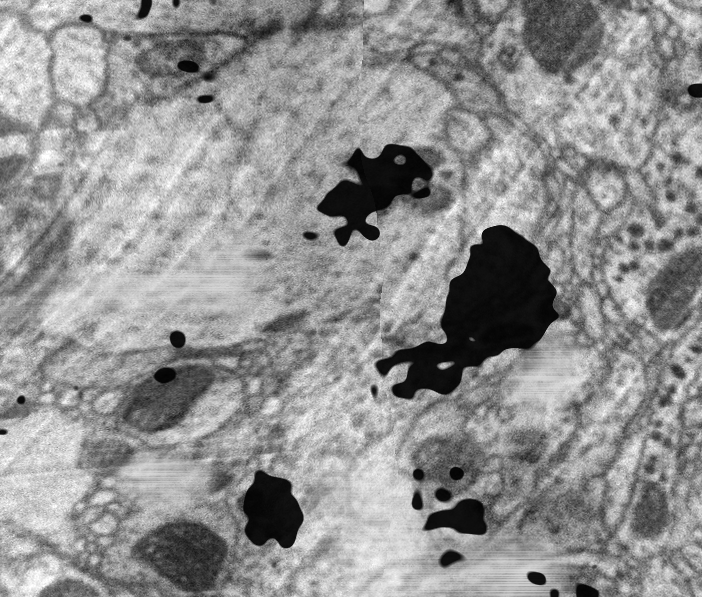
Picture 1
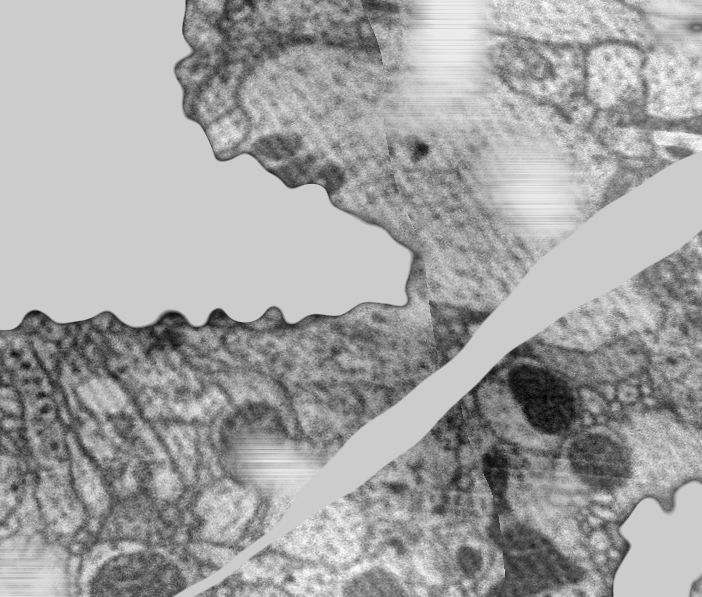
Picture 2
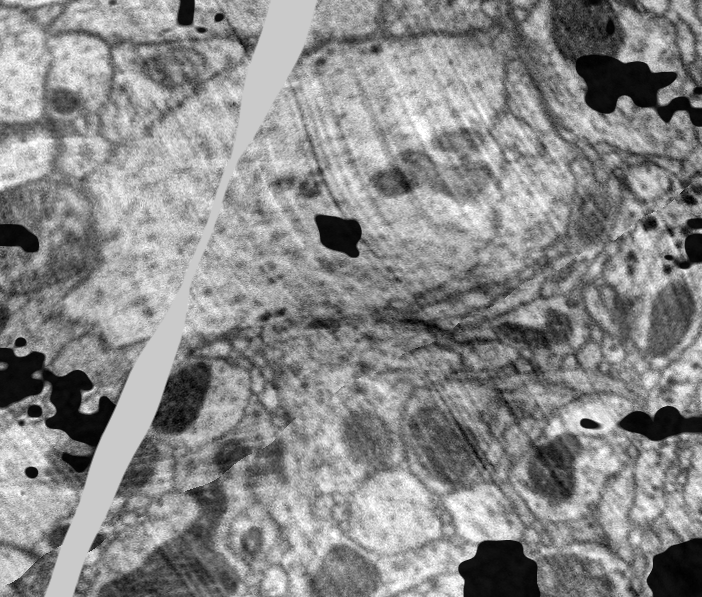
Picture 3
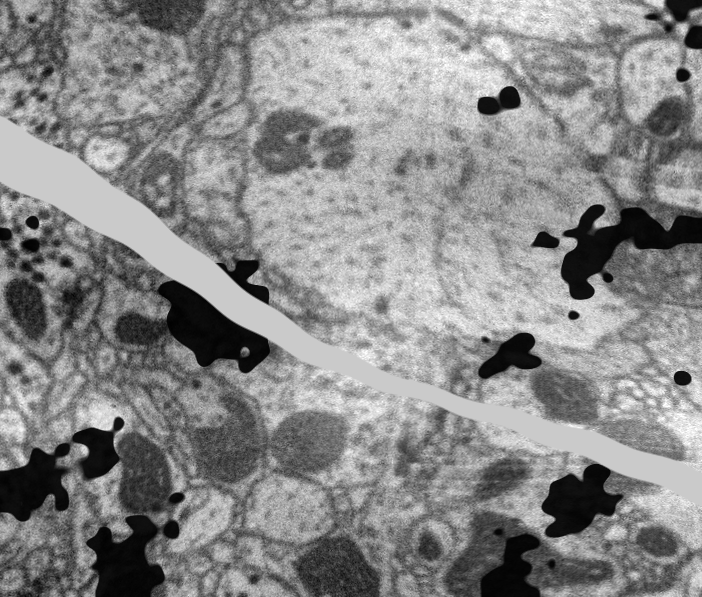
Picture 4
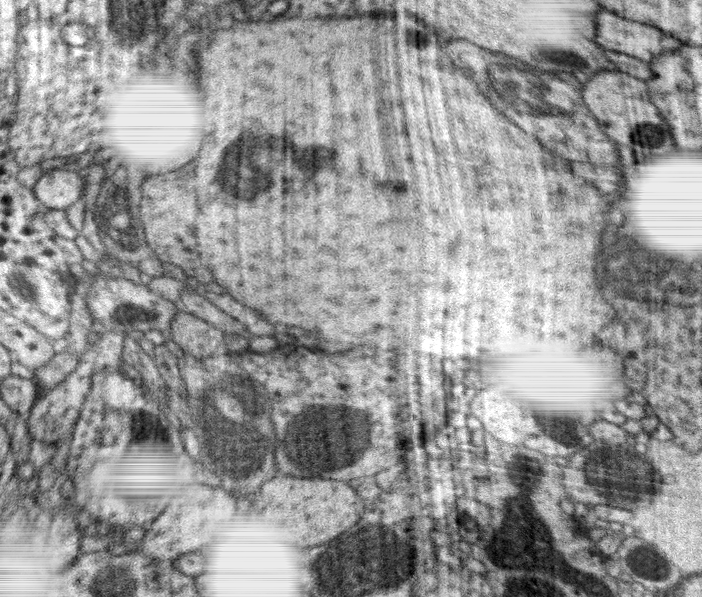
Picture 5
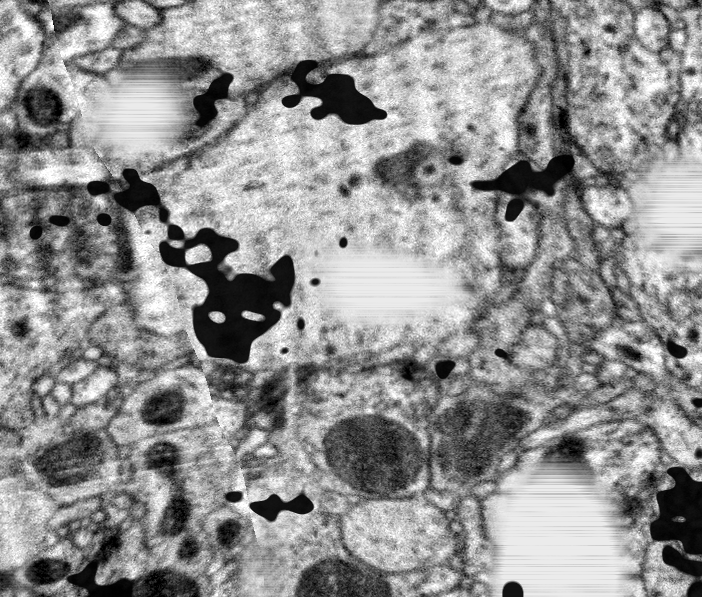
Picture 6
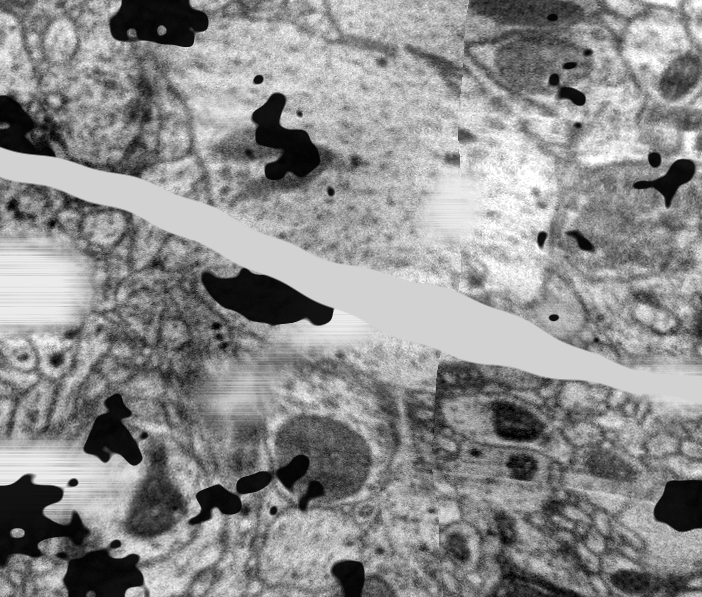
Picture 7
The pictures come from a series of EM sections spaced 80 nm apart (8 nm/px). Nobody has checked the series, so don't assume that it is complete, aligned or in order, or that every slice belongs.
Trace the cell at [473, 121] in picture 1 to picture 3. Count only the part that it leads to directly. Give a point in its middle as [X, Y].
[514, 134]

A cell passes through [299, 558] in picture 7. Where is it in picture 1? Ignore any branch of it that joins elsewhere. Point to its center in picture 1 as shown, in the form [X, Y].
[390, 479]

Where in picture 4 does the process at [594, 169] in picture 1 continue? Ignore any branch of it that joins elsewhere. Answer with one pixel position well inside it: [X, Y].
[106, 154]

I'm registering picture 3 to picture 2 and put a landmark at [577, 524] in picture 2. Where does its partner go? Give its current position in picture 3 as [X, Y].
[116, 540]

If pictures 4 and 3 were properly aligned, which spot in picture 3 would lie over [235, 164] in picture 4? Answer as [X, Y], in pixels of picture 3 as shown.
[518, 191]

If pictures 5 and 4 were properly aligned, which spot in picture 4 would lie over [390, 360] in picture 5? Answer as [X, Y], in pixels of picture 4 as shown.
[392, 336]

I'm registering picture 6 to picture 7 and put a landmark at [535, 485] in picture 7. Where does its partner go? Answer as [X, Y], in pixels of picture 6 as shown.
[144, 474]

